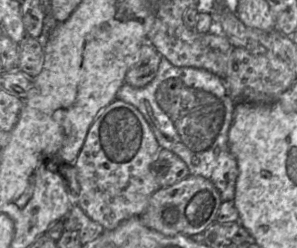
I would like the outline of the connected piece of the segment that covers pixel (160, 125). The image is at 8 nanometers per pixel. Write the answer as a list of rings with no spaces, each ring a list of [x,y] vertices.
[[[161,56],[152,81],[140,88],[125,82],[117,91],[116,99],[140,111],[160,148],[180,157],[190,175],[201,176],[212,182],[222,202],[233,201],[238,166],[229,150],[228,132],[236,102],[230,97],[221,78],[205,69],[175,67]]]

